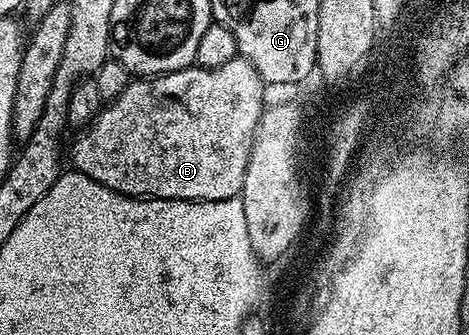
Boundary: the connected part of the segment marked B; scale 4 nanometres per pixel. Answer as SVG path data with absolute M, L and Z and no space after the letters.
M240 58L214 68L190 66L161 76L137 78L73 140L73 164L78 172L124 196L159 200L226 200L241 195L257 123L267 107L267 85L251 62Z

